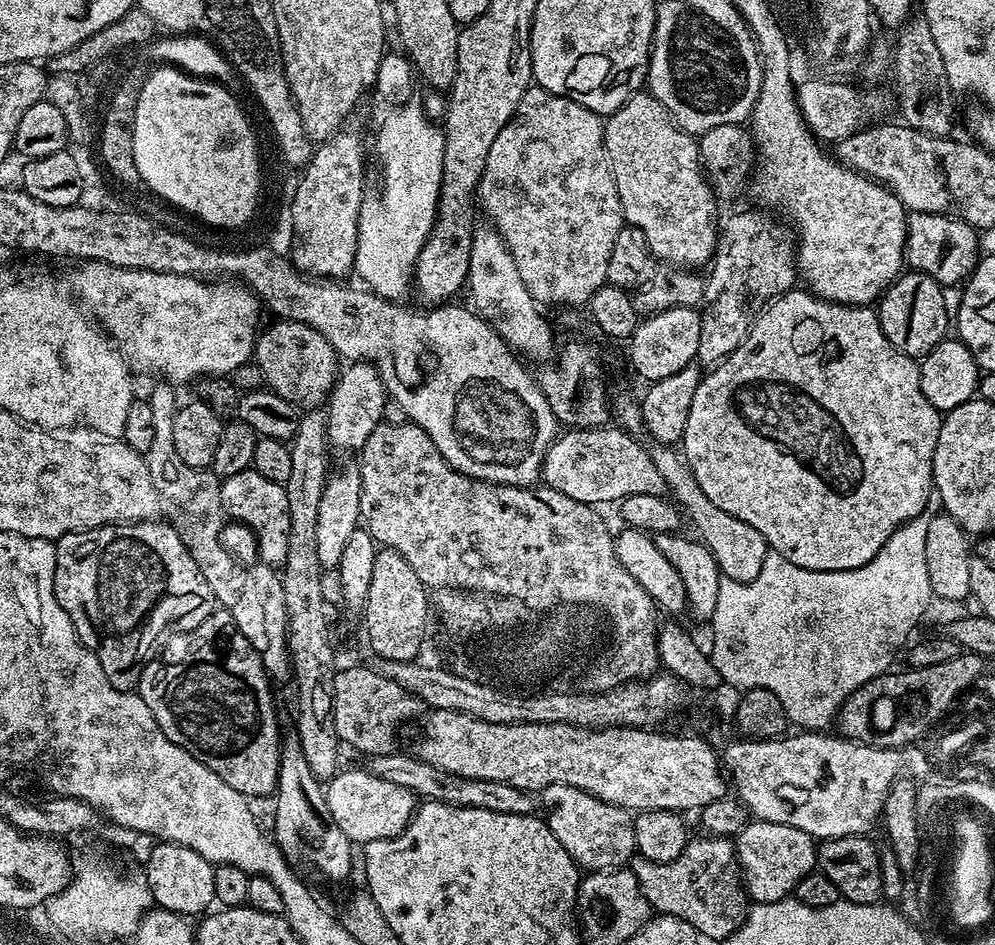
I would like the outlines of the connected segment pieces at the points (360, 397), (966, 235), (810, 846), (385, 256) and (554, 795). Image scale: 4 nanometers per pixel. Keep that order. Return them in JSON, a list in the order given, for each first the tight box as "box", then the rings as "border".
[{"box":[326,362,386,453],"border":[[[352,362],[337,375],[326,401],[328,443],[340,452],[359,453],[366,438],[384,420],[386,393],[378,370],[367,362]]]},{"box":[906,212,978,286],"border":[[[908,212],[908,238],[906,241],[906,264],[909,269],[925,272],[941,286],[959,285],[967,281],[978,263],[976,256],[977,229],[964,220],[952,216],[939,216],[933,212]]]},{"box":[734,819,817,904],"border":[[[753,819],[735,837],[734,843],[747,895],[758,904],[769,904],[791,897],[798,882],[816,868],[817,841],[794,826]]]},{"box":[354,94,444,302],"border":[[[413,94],[403,101],[399,106],[391,109],[392,113],[380,124],[380,129],[376,132],[376,160],[380,163],[380,193],[377,196],[365,195],[361,202],[360,217],[357,224],[357,252],[354,272],[360,275],[359,283],[367,286],[377,296],[383,296],[385,300],[393,302],[399,301],[400,296],[409,295],[412,284],[412,269],[416,266],[416,259],[426,242],[426,238],[432,229],[432,223],[436,221],[436,202],[440,197],[440,178],[442,174],[442,158],[444,157],[444,133],[439,127],[436,128],[424,117],[424,108],[420,105],[419,95]]]},{"box":[542,784,636,869],"border":[[[551,784],[542,793],[548,829],[569,850],[584,848],[588,844],[588,856],[579,857],[581,869],[619,868],[627,865],[636,852],[636,839],[632,829],[633,817],[625,809],[602,802],[574,786]]]}]

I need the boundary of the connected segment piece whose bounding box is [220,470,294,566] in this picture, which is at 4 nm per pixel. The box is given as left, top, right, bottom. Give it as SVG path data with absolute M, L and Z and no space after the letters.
M251 470L242 474L234 474L227 477L220 485L224 511L229 517L241 520L244 524L249 524L256 531L256 548L260 551L259 559L269 566L281 566L288 560L288 539L293 539L294 533L290 530L290 514L286 506L286 494L283 484L270 482L270 478L262 478L262 474Z

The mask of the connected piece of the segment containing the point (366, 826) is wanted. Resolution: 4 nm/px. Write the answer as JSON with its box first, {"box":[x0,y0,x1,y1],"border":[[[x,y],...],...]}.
{"box":[324,766,418,846],"border":[[[360,766],[349,772],[337,771],[327,781],[324,797],[330,806],[330,818],[334,818],[338,830],[342,830],[342,834],[346,834],[346,838],[356,846],[375,840],[391,840],[412,821],[418,807],[418,797],[410,789],[386,782]]]}

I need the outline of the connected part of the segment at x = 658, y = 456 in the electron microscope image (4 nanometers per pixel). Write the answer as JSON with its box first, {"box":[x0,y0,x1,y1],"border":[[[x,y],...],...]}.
{"box":[649,445,770,582],"border":[[[653,445],[649,452],[651,461],[662,475],[664,487],[669,492],[673,503],[680,509],[683,517],[694,526],[697,537],[712,552],[721,575],[728,580],[750,582],[756,578],[762,568],[763,560],[770,551],[765,539],[754,526],[749,526],[741,519],[727,514],[706,497],[698,480],[694,478],[687,461],[669,445]]]}

